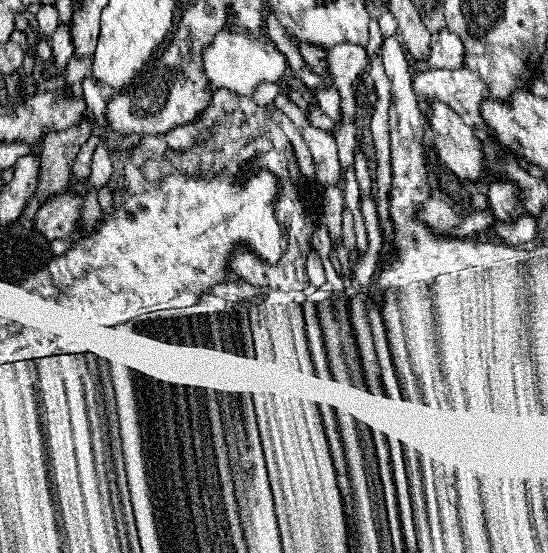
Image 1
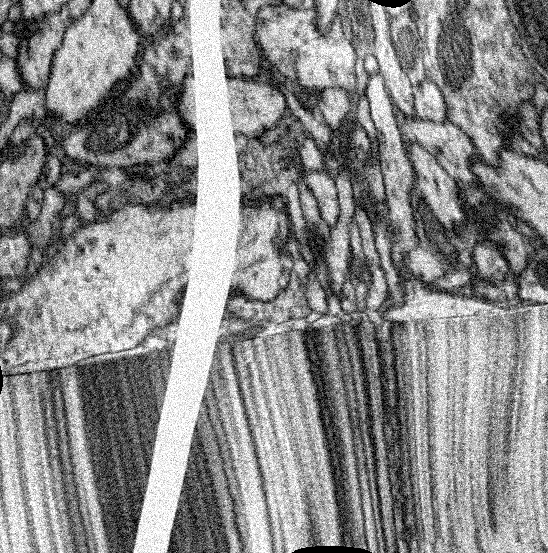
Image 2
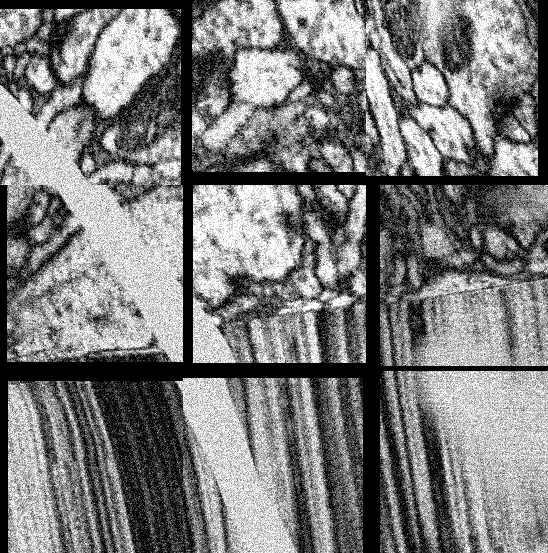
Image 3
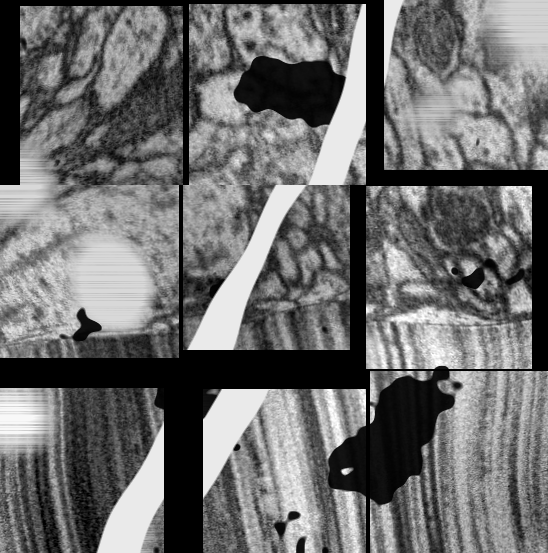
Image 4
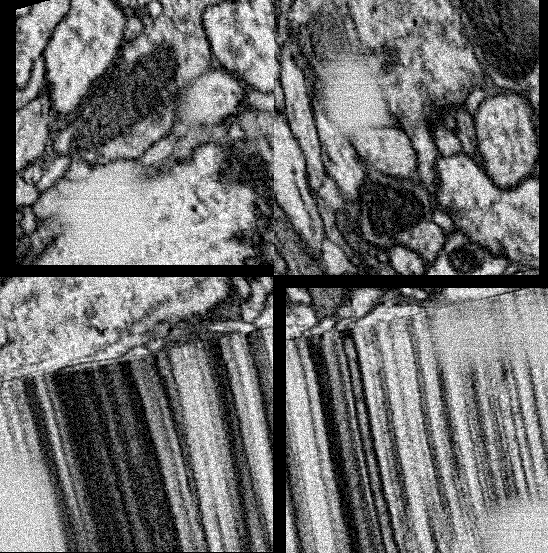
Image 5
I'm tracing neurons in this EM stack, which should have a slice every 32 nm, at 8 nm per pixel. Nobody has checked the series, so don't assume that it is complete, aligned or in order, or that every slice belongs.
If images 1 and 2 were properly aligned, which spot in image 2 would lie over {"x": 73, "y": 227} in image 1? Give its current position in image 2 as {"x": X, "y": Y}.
{"x": 30, "y": 261}

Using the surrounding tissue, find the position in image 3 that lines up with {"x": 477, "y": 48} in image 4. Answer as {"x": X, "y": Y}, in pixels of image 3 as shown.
{"x": 438, "y": 44}

